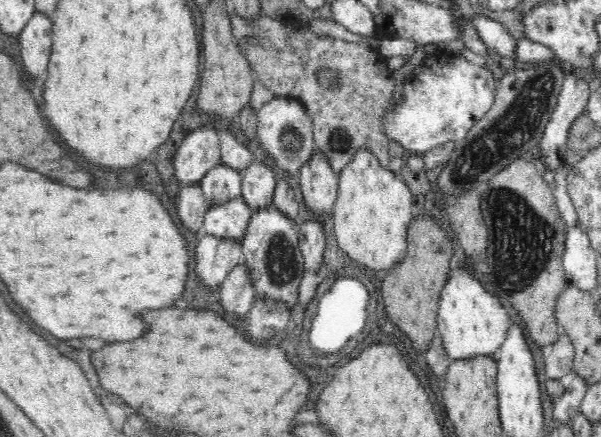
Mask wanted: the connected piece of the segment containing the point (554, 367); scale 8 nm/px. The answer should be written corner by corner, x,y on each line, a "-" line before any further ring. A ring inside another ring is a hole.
561,334
556,341
542,349
547,379
560,380
571,372
574,347
570,346
570,339
566,334

